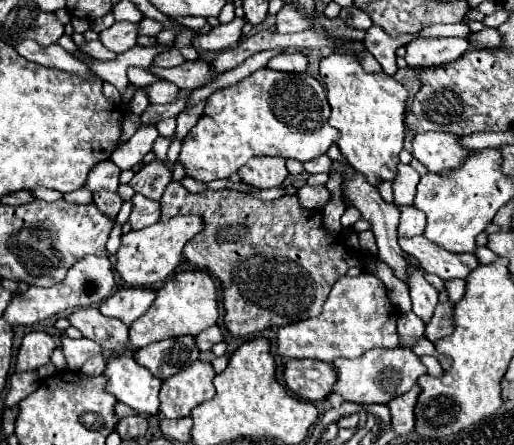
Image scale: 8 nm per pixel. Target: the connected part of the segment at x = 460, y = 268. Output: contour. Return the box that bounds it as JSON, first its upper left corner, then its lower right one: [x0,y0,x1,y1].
[399,235,479,281]

